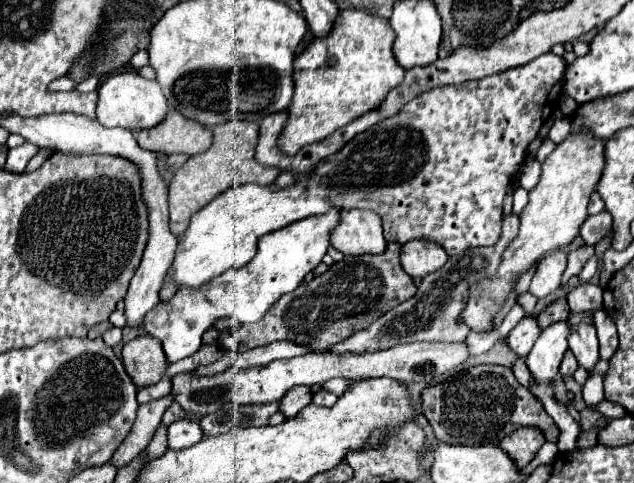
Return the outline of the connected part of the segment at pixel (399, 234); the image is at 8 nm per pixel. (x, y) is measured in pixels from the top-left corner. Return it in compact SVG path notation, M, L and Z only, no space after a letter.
M547 52L519 68L509 68L481 80L469 80L461 86L461 92L457 92L455 86L425 92L405 104L399 114L355 136L343 150L321 162L307 182L305 192L301 182L285 190L255 184L229 188L193 214L189 228L177 242L171 282L177 290L201 288L215 276L245 266L257 252L259 236L295 220L325 214L333 206L343 210L371 208L383 220L387 242L405 244L411 240L431 240L441 244L449 256L465 252L467 248L495 244L501 232L503 200L521 172L529 144L559 106L565 68L567 64L561 56Z

